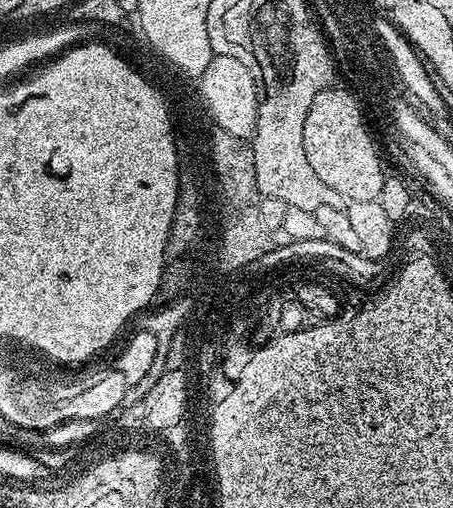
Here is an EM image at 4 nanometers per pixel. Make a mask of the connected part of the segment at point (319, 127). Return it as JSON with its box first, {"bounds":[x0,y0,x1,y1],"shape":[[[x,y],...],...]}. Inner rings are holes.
{"bounds":[303,86,385,202],"shape":[[[345,86],[324,88],[315,94],[315,102],[311,102],[311,110],[307,110],[307,122],[303,122],[303,150],[307,154],[307,162],[311,162],[311,170],[315,170],[331,190],[343,194],[347,202],[371,202],[380,200],[385,179],[381,176],[377,154],[371,152],[369,137],[358,115],[363,107],[362,101],[357,101],[352,95],[355,96]]]}

